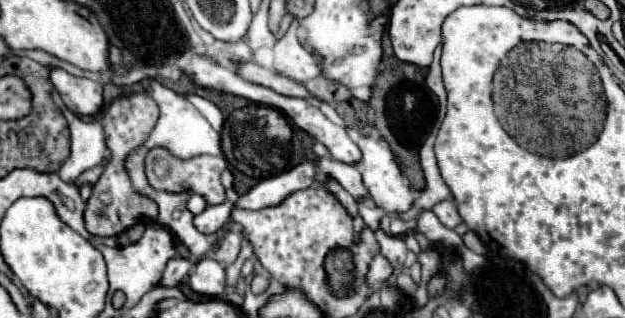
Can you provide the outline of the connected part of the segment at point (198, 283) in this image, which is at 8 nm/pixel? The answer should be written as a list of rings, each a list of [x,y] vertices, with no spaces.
[[[201,258],[189,274],[189,286],[197,294],[223,296],[225,294],[225,268],[213,258]]]

